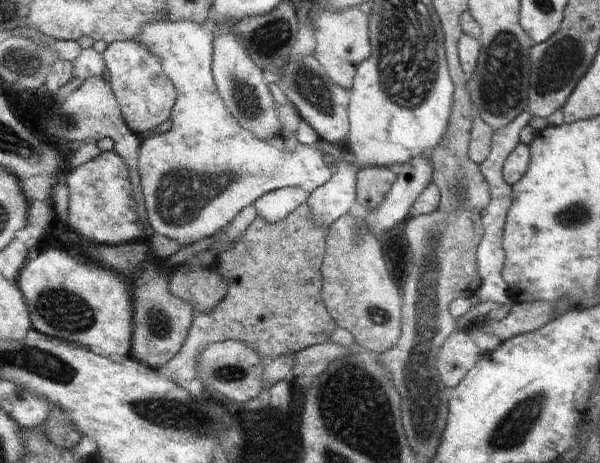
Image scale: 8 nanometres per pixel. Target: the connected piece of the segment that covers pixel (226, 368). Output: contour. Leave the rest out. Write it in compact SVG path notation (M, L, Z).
M236 340L210 343L197 357L196 378L229 404L239 403L241 407L247 401L264 396L266 363L263 363L258 353L252 347L248 347L246 343Z

